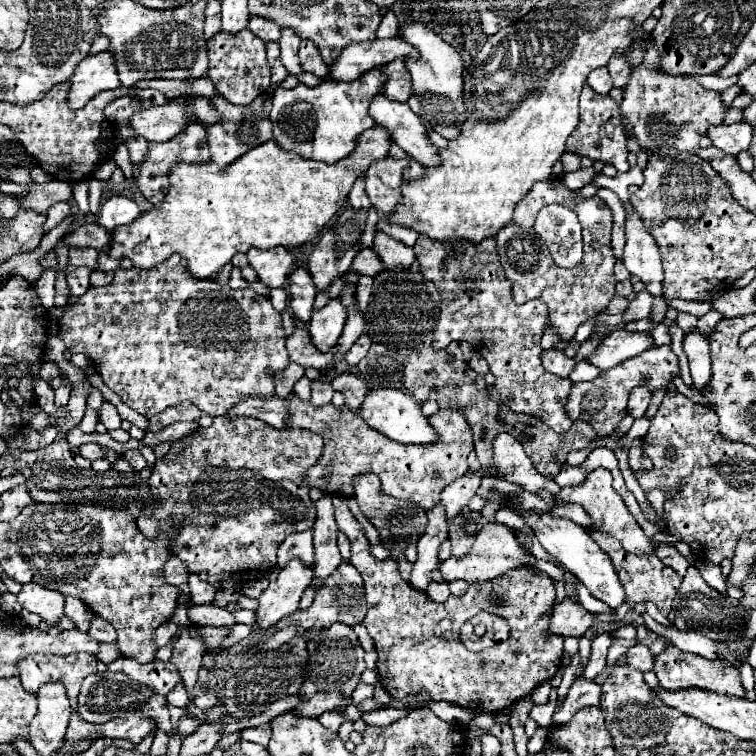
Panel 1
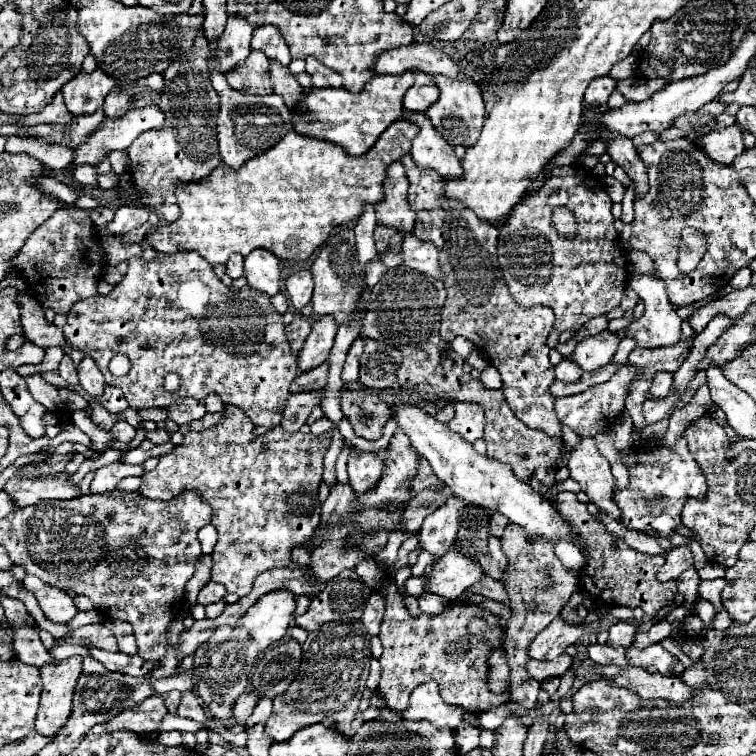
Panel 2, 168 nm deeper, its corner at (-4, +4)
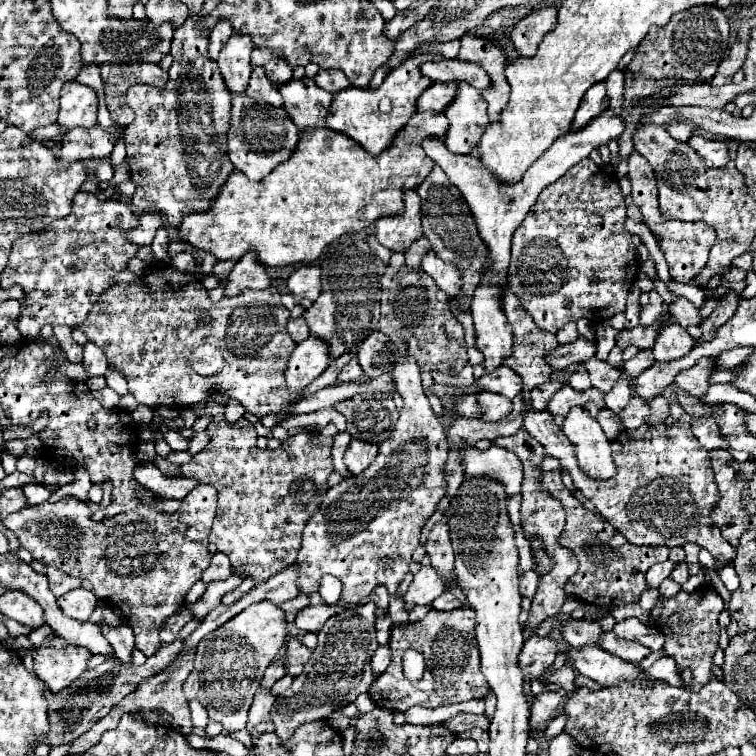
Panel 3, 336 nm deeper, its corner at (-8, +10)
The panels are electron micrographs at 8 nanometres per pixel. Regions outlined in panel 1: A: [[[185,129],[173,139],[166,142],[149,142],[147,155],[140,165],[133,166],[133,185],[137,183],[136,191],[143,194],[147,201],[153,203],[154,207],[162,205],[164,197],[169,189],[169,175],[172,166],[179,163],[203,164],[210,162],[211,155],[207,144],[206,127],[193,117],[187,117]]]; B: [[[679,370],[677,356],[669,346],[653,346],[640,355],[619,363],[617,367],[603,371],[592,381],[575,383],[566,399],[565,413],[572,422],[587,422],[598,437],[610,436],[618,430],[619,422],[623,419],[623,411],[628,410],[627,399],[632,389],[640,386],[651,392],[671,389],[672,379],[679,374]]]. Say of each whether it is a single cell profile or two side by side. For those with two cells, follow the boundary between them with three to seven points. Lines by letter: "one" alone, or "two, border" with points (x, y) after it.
A: one
B: one

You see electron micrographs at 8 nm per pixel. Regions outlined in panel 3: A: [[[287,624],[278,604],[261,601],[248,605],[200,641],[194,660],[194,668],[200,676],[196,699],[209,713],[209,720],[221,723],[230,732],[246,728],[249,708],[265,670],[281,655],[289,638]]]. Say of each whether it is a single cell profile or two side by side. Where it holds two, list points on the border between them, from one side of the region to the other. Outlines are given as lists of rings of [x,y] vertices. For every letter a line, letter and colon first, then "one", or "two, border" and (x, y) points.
A: one

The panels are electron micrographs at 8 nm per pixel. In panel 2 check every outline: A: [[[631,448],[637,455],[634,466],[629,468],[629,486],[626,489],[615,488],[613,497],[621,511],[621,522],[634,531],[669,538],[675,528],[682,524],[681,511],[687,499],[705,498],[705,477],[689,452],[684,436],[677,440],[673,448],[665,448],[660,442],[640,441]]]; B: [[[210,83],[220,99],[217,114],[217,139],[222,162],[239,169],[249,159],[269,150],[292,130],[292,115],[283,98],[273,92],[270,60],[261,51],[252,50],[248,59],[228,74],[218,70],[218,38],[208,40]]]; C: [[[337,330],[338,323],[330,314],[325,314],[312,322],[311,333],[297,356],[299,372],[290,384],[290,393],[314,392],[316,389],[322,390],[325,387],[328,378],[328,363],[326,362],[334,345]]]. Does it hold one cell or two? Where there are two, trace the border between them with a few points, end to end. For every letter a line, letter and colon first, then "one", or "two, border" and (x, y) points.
A: one
B: two, border (225, 74), (226, 82), (230, 86), (246, 94), (265, 95), (270, 92), (273, 93)
C: two, border (325, 362), (323, 361), (311, 369), (299, 371)

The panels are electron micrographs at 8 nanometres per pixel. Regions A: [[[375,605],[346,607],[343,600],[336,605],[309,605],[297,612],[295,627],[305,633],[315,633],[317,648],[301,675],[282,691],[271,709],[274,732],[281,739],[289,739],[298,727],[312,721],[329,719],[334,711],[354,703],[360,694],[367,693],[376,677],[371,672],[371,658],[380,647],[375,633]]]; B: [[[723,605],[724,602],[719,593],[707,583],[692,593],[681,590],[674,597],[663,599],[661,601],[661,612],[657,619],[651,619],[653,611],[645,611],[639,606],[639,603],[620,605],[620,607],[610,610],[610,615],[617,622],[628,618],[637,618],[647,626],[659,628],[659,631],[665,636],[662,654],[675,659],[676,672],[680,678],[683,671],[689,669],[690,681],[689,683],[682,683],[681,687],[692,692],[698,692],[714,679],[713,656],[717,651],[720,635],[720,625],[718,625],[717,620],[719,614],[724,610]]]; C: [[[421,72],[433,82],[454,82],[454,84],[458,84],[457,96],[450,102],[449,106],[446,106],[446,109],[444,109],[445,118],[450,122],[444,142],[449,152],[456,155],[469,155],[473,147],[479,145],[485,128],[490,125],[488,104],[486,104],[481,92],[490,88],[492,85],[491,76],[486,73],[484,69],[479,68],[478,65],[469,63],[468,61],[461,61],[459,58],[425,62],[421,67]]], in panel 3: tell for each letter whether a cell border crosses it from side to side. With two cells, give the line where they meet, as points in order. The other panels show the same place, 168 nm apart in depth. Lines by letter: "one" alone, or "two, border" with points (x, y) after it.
A: two, border (345, 606), (331, 616), (322, 625), (318, 633)
B: one
C: two, border (457, 83), (464, 81), (480, 92)

